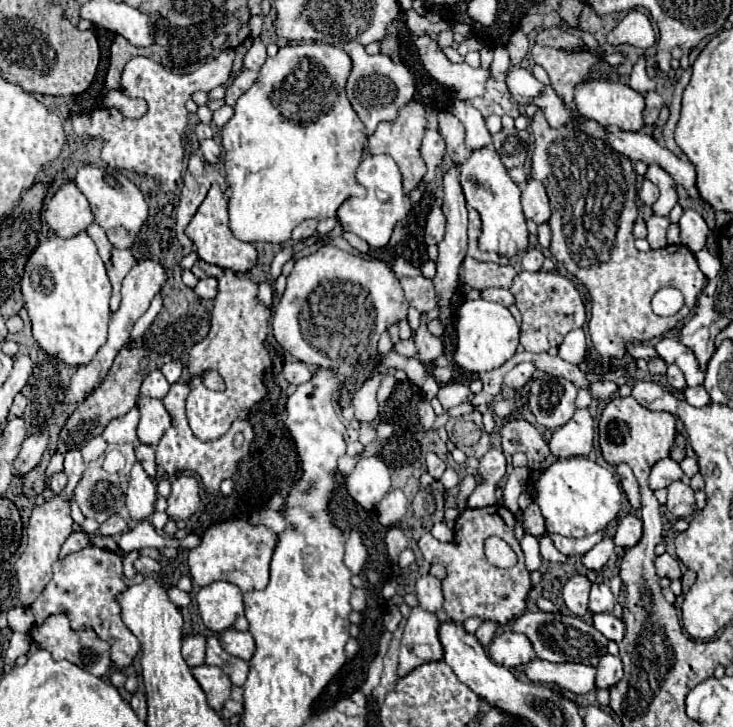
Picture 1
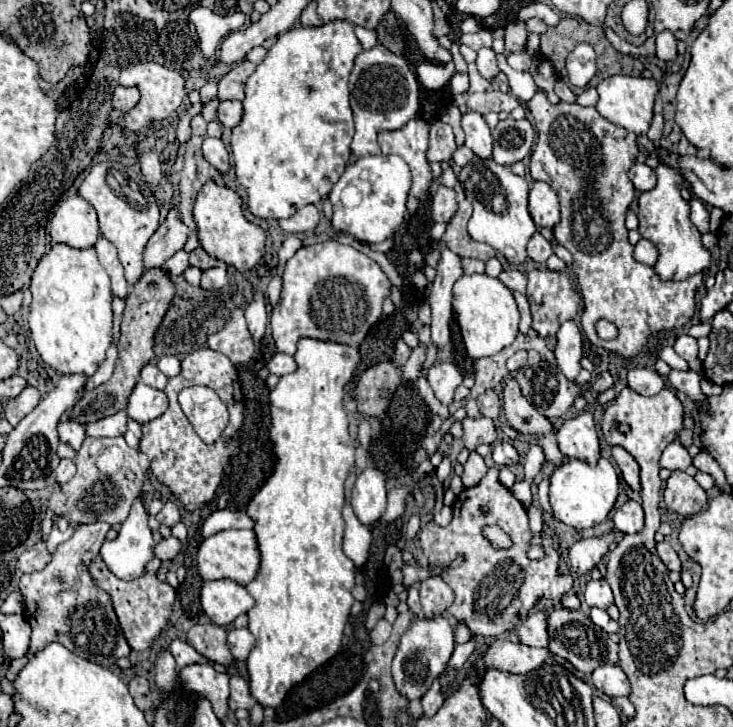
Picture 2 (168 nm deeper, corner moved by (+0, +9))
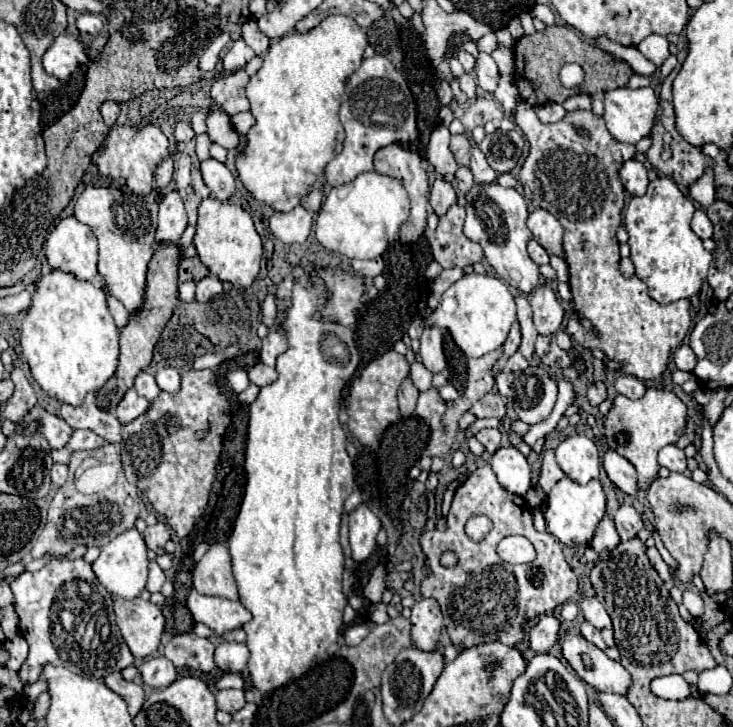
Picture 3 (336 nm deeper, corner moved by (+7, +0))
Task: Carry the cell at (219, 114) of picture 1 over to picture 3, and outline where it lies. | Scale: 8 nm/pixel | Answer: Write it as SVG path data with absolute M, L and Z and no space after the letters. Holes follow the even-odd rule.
M250 112L236 114L232 116L232 124L236 126L236 130L240 130L240 134L248 134L248 130L254 126L254 116Z

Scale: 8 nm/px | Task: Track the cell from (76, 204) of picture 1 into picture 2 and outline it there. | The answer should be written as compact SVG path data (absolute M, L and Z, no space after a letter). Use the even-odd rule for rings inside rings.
M81 195L61 199L55 207L49 233L55 243L67 243L77 249L95 245L99 225L93 205Z

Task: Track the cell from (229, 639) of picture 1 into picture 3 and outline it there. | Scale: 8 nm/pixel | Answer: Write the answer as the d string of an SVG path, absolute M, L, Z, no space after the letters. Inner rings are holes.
M220 642L216 646L214 662L222 672L246 672L250 652L246 644L236 644L236 642Z

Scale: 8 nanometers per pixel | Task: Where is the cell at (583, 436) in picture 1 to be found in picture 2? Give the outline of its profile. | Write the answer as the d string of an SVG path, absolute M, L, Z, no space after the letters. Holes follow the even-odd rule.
M581 411L579 415L565 419L563 425L555 431L555 435L557 435L557 445L565 457L597 461L599 437L593 415L589 411Z

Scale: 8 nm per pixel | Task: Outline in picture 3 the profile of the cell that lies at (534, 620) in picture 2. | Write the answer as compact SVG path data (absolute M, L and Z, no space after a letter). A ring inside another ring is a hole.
M542 616L540 622L530 630L530 648L534 652L548 652L560 640L562 622L556 616Z

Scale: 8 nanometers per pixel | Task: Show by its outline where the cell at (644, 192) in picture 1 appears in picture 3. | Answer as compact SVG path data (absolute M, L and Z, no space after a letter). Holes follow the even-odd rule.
M626 160L624 166L620 168L620 178L624 188L632 194L632 196L640 196L644 194L644 190L648 188L648 174L642 162L638 160Z

